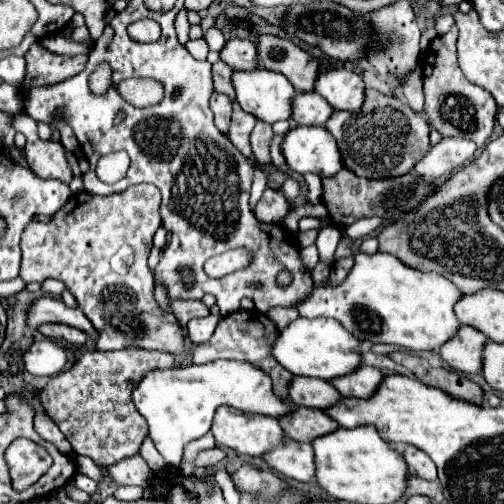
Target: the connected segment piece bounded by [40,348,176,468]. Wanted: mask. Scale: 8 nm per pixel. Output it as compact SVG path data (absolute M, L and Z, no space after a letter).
M122 348L114 352L84 352L82 358L66 372L54 376L40 392L46 414L68 438L76 454L92 458L98 466L114 464L126 456L138 454L142 438L148 434L146 420L134 408L130 392L136 382L154 368L174 366L168 352L146 348Z

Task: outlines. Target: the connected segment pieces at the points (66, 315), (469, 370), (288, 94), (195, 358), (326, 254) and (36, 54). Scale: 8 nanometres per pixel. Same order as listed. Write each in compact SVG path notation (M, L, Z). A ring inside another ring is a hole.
M40 296L28 306L26 324L30 328L36 328L44 322L62 322L68 326L76 326L76 328L88 332L92 338L96 338L96 330L90 324L90 320L80 310L66 308L66 304L54 296Z
M462 326L458 332L438 350L454 370L464 374L476 374L482 368L482 346L488 338L472 326Z
M264 68L236 70L232 72L232 84L236 102L244 112L268 124L290 118L290 100L296 90L286 76Z
M238 310L230 316L222 316L212 338L208 342L202 342L194 348L192 354L192 362L194 364L204 364L204 362L212 362L212 360L236 360L236 362L248 362L248 364L256 364L258 368L262 368L262 372L266 372L272 378L274 384L274 394L282 396L282 400L288 400L288 382L290 382L290 372L286 372L286 368L282 368L272 356L270 356L270 346L276 340L274 336L278 336L278 328L276 324L258 310Z
M326 226L320 230L316 246L318 246L318 254L320 254L320 262L326 266L334 264L334 252L336 252L336 244L340 240L340 230L336 226Z
M32 44L30 52L26 54L26 78L20 86L20 94L24 96L28 88L42 86L42 84L56 84L68 80L84 70L88 62L86 54L64 58L58 54L48 52L42 44Z

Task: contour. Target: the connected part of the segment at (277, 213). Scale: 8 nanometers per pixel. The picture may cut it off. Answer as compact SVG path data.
M266 188L260 202L256 204L254 208L254 214L260 222L268 222L268 224L278 224L284 214L288 212L290 204L284 200L282 192L276 192L276 190L270 190Z

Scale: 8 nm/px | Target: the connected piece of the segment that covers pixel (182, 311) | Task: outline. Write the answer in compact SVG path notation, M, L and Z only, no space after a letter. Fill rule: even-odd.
M174 300L170 302L170 310L174 312L180 326L186 326L188 320L198 316L208 316L208 306L204 306L200 300Z

